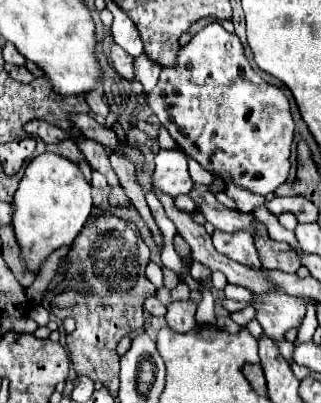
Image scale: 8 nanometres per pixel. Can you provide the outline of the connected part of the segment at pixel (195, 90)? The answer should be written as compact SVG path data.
M219 22L205 26L179 48L177 64L161 70L157 86L145 94L145 104L169 130L173 140L187 152L187 156L201 164L207 172L219 176L225 184L233 182L249 192L267 196L287 180L295 126L285 90L265 82L263 76L251 68L239 36L227 32Z

